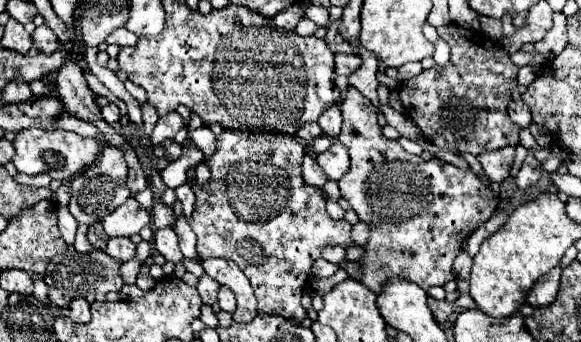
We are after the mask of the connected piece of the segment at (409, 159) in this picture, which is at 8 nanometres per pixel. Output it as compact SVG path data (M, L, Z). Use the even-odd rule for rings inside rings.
M348 87L348 97L340 105L340 109L342 131L338 135L338 141L348 149L352 161L350 171L338 181L340 193L356 211L360 221L370 227L370 239L364 245L366 253L358 259L362 283L374 293L380 293L382 285L388 279L404 277L428 291L432 285L444 285L446 281L454 279L452 263L462 251L462 243L478 225L482 225L496 213L500 197L496 197L490 187L484 185L472 171L462 171L440 159L424 161L418 155L406 153L398 145L398 141L386 139L382 127L378 125L374 105L354 87Z

